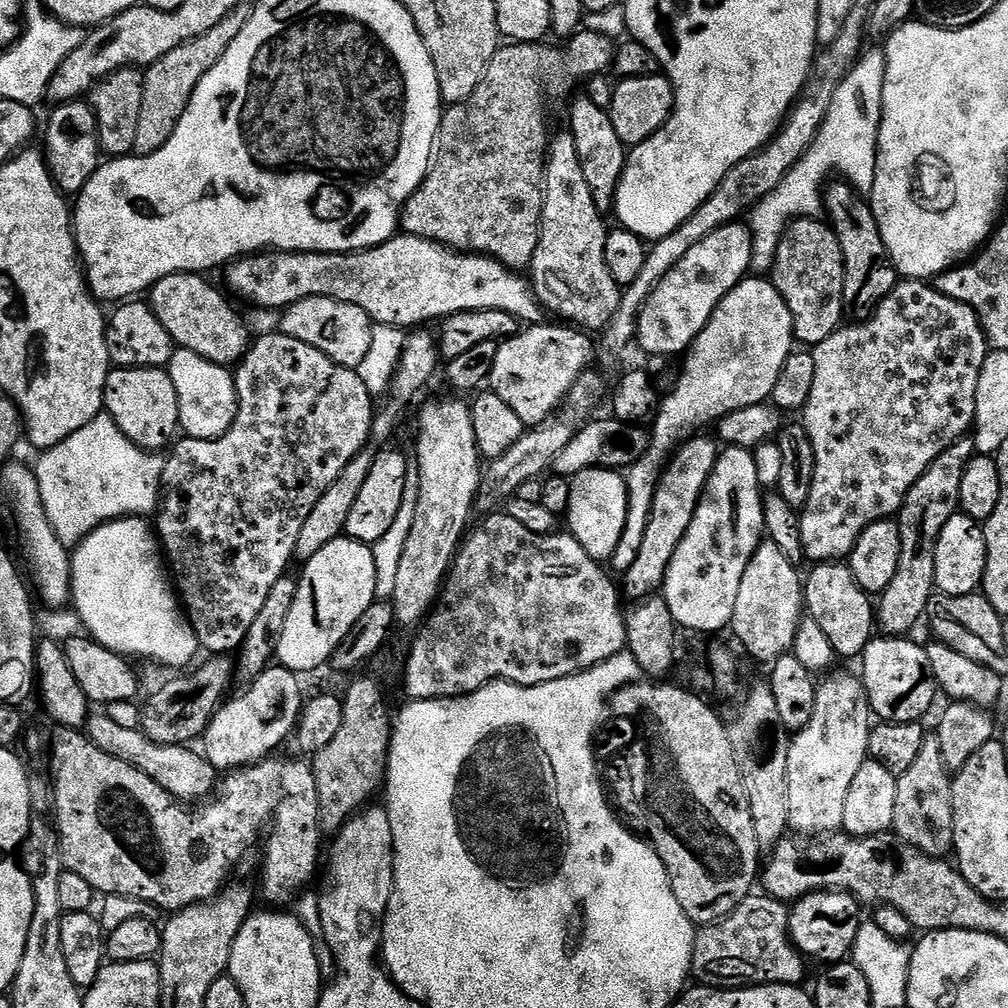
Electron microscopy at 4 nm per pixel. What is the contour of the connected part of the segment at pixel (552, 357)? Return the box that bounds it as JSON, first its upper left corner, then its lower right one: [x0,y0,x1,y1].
[488,322,594,426]

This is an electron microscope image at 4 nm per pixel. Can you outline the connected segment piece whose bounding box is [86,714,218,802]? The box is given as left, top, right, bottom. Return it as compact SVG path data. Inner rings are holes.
M106 714L93 715L86 725L86 735L92 744L103 753L142 770L148 777L154 778L162 790L166 790L175 800L181 802L200 802L212 795L217 771L205 757L183 745L162 747L145 738L139 729L128 729L112 722ZM212 779L213 784L212 784ZM196 800L196 801L188 801Z

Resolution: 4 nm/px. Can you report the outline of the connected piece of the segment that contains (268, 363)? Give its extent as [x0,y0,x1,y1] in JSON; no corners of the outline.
[154,330,374,654]

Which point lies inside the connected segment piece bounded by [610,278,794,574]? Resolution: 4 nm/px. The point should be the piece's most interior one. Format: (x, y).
(735, 362)

